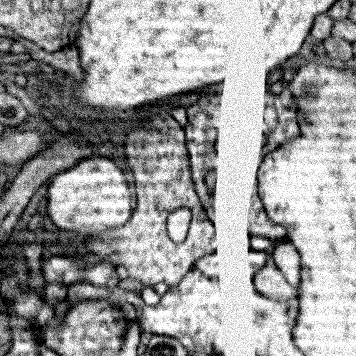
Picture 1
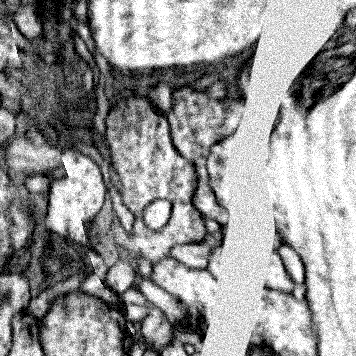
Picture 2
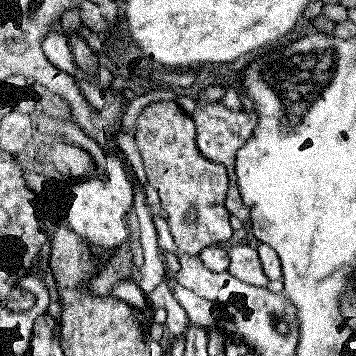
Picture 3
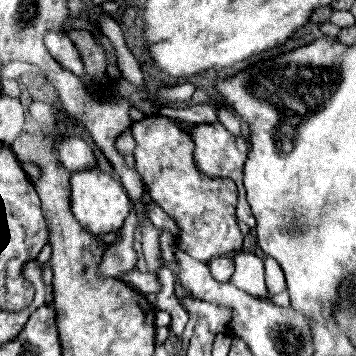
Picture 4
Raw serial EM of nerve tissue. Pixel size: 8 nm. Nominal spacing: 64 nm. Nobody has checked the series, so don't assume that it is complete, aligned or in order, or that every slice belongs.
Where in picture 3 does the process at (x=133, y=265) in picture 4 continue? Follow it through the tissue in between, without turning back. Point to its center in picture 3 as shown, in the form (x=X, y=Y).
(x=119, y=267)

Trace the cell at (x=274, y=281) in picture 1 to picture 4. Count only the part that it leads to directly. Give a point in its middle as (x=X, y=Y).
(x=250, y=273)

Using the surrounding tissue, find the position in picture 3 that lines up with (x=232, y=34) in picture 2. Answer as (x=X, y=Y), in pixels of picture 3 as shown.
(x=254, y=35)

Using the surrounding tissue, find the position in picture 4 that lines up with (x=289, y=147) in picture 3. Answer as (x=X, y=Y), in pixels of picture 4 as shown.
(x=289, y=161)

